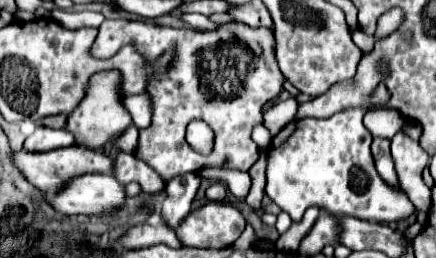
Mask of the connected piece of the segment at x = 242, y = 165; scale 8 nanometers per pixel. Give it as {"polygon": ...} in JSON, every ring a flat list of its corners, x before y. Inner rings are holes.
{"polygon":[[143,19,103,21,99,27,99,35,93,43,93,55,99,59,115,55,127,43,133,43,137,51,143,53,149,61,163,55,173,45,177,47,173,57,175,67,161,73,157,79,151,79,147,87,153,97,153,123,151,127,139,131,139,145,135,151,135,155,149,163,165,181,171,175,199,171,207,165,225,165,249,171,259,157,261,149,253,143,251,129,257,123,263,123,263,105,281,93,283,73,279,71,273,55,273,31,249,29,245,33,245,29,237,31,233,25,245,27,243,23,227,23,221,25,219,31,195,33,186,28,155,25],[193,119,205,121,215,133,213,149,209,155,197,153,185,139,185,127]]}

